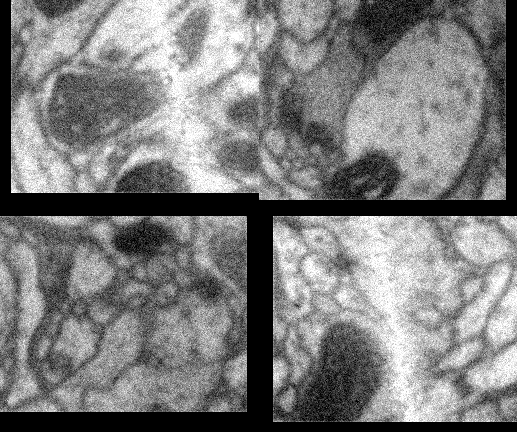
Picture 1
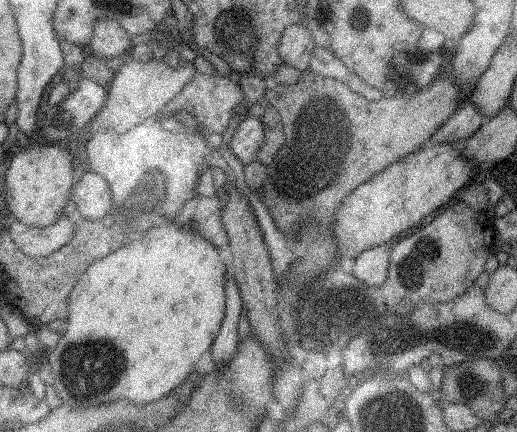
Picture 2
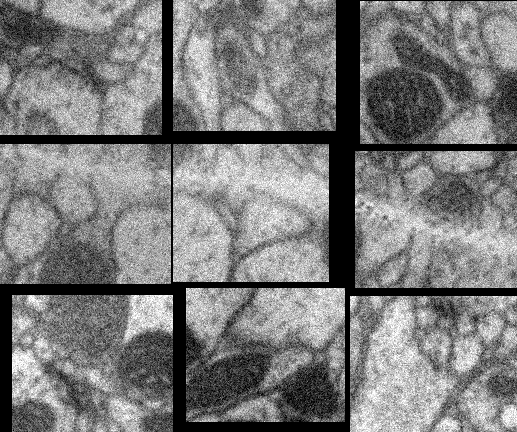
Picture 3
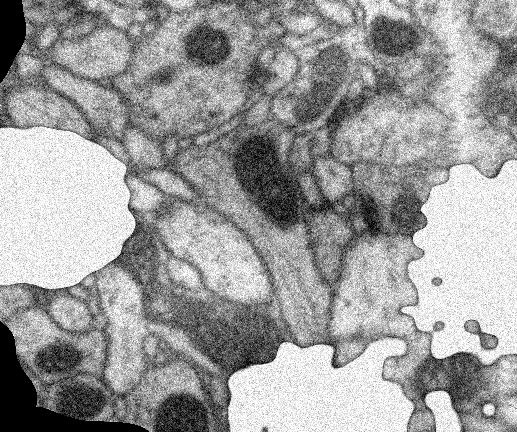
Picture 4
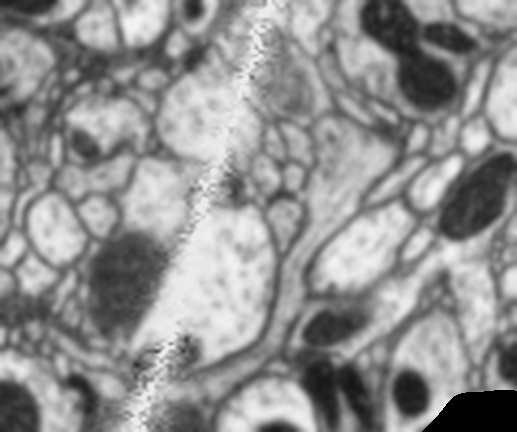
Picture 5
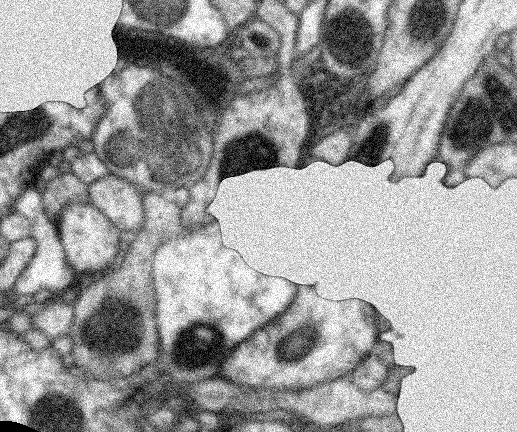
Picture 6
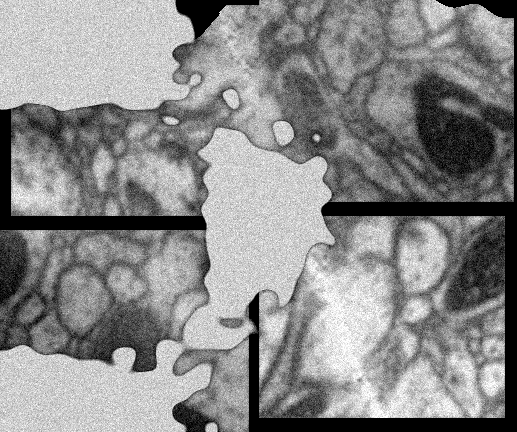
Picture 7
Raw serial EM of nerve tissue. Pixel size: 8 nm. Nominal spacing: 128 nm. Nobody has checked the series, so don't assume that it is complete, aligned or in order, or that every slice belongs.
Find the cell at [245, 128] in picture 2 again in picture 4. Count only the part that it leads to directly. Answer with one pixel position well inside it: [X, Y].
[333, 178]

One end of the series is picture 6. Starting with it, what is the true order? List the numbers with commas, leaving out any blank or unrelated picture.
6, 3, 7, 5, 4, 1, 2

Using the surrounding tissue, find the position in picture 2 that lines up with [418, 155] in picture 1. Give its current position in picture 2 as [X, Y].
[161, 337]

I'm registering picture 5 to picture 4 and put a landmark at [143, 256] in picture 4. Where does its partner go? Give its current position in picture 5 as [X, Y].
[448, 224]

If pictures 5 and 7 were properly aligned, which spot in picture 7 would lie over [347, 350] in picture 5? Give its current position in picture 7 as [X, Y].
[345, 411]

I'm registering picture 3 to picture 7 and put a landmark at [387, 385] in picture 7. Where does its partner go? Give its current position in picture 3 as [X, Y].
[354, 354]

